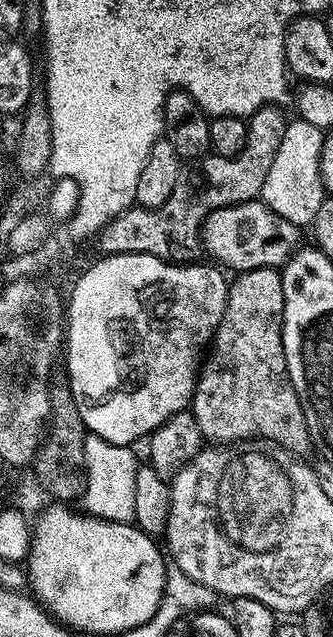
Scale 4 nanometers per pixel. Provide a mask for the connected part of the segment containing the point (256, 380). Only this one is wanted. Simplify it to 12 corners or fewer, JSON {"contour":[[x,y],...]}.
{"contour":[[242,271],[189,409],[215,444],[309,446],[283,276]]}

